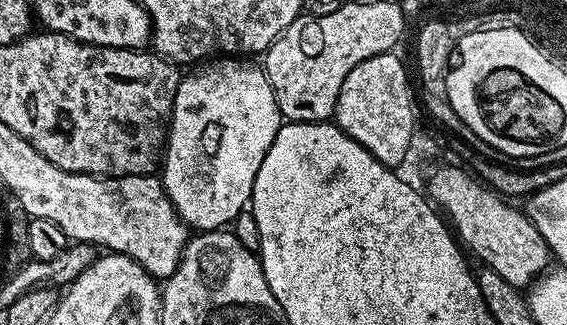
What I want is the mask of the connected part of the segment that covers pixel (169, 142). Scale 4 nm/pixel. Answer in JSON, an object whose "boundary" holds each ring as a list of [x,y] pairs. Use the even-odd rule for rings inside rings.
{"boundary":[[[216,56],[179,79],[161,159],[161,181],[173,208],[192,231],[230,227],[238,214],[248,209],[257,168],[279,131],[281,115],[266,69],[258,70],[251,62],[239,56]]]}

